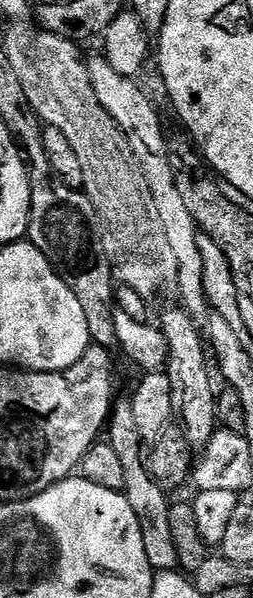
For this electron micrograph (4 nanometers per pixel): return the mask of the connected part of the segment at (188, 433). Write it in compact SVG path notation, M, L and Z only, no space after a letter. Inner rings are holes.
M180 306L167 309L159 321L161 333L165 336L165 342L169 346L167 375L171 384L173 420L176 421L182 434L187 438L190 449L200 450L205 447L214 432L218 431L219 425L217 423L215 387L213 388L213 380L209 377L209 368L205 365L207 348L199 333L198 325L196 328L193 324L196 324L194 317Z

